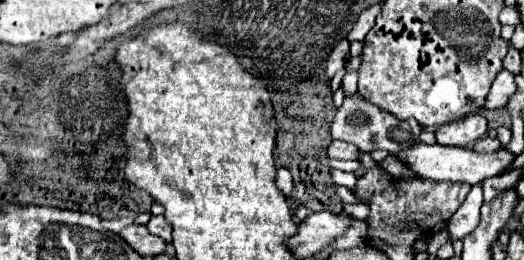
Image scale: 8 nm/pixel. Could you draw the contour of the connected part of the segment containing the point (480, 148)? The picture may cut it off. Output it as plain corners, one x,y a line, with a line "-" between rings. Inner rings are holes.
485,135
485,137
481,137
481,139
475,141
473,149
477,153
493,153
493,151
499,151
501,149
501,143
499,143
499,139
491,139
491,137

